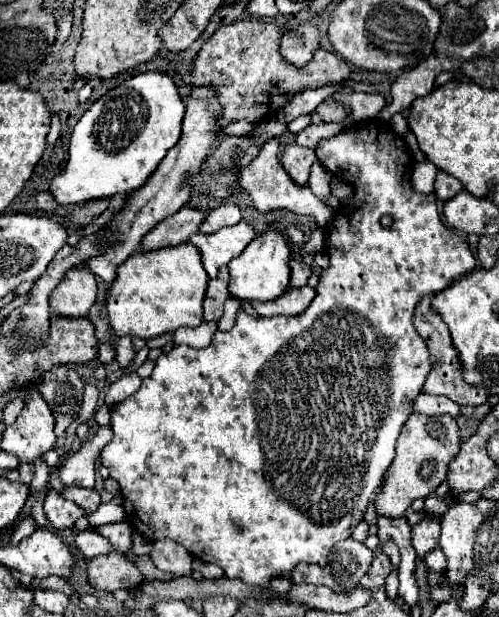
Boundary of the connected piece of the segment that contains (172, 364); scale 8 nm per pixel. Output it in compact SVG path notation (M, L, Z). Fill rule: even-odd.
M368 119L368 121L354 123L352 127L346 127L344 131L340 131L338 135L334 135L334 137L322 141L322 143L318 145L318 149L316 149L316 155L318 155L318 159L322 161L322 165L326 165L334 175L338 175L340 179L352 183L352 187L354 187L354 197L352 197L350 203L346 203L346 205L342 205L340 209L334 211L332 221L330 221L330 223L326 225L326 229L324 229L324 233L326 233L324 253L326 253L328 259L330 259L330 267L320 273L318 295L314 297L314 301L310 303L310 307L308 307L306 311L302 311L300 315L296 315L296 317L282 317L282 315L280 315L280 317L272 317L272 319L268 319L268 317L258 317L258 319L254 319L254 317L250 317L250 315L240 307L240 309L238 309L238 315L236 315L236 325L234 325L228 333L216 331L216 333L214 333L214 339L212 339L212 343L210 343L208 347L204 347L204 349L194 349L194 347L188 347L188 345L178 345L178 347L174 347L170 353L160 355L160 357L156 359L154 373L152 373L148 379L142 381L142 387L140 387L132 397L128 397L128 399L124 399L124 401L120 401L120 403L116 403L116 405L110 407L110 415L112 415L112 419L110 419L110 429L112 429L112 433L114 433L114 437L112 437L112 441L110 441L108 445L104 445L104 449L100 451L100 463L102 463L104 467L108 467L110 477L116 479L118 485L120 485L122 505L124 505L124 509L126 509L126 521L128 521L138 533L142 533L142 535L144 535L146 539L150 539L150 541L172 539L172 541L180 543L190 555L196 555L200 561L204 561L204 563L214 563L214 565L222 567L222 569L224 569L224 577L228 577L228 579L242 579L244 583L256 585L256 587L262 587L262 589L266 589L266 587L270 585L270 579L274 579L274 577L280 577L280 575L282 575L282 577L290 577L292 569L294 569L300 561L326 565L326 563L328 563L328 551L330 551L338 541L348 539L348 537L352 535L352 531L354 531L354 527L364 519L368 501L372 499L372 495L376 493L376 489L382 485L382 481L384 481L384 477L386 477L386 471L388 471L388 467L390 467L390 463L392 463L392 459L394 459L394 445L396 445L396 439L398 439L398 435L400 435L400 429L402 429L402 425L406 423L406 419L412 415L412 411L414 411L414 409L412 409L412 403L414 403L416 395L422 391L422 385L424 385L424 381L426 381L430 369L432 369L432 359L430 359L428 345L426 345L426 341L418 335L418 331L416 331L416 327L414 327L414 323L412 323L414 309L416 309L420 297L430 295L430 293L438 293L438 291L446 289L450 283L458 281L458 277L470 273L470 271L476 267L476 259L474 259L474 255L470 253L468 241L466 241L464 237L456 235L452 229L448 229L448 227L442 223L442 219L440 219L440 215L438 215L438 207L436 207L436 195L434 195L434 193L424 195L424 193L414 191L414 187L412 187L412 177L410 177L410 175L412 175L412 163L414 163L412 153L408 151L404 137L398 135L388 121ZM382 215L390 215L390 217L394 219L392 227L382 227L382 225L380 225L380 217L382 217Z

